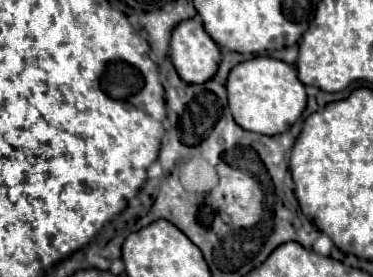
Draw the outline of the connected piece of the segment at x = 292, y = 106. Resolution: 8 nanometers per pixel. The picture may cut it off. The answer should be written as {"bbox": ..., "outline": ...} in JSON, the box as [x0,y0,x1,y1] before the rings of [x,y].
{"bbox":[226,56,306,136],"outline":[[[256,56],[234,66],[228,74],[226,90],[228,106],[236,124],[244,130],[266,136],[286,132],[306,108],[306,90],[304,84],[298,80],[294,66],[270,56]]]}

